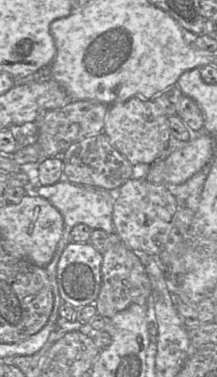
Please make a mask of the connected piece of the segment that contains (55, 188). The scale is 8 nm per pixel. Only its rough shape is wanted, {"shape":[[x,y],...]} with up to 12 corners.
{"shape":[[60,179],[38,185],[37,194],[62,215],[71,241],[79,224],[115,233],[114,193]]}

